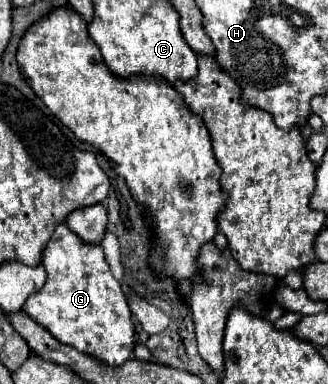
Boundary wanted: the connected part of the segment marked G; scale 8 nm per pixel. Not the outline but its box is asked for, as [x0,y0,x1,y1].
[23,223,135,367]

